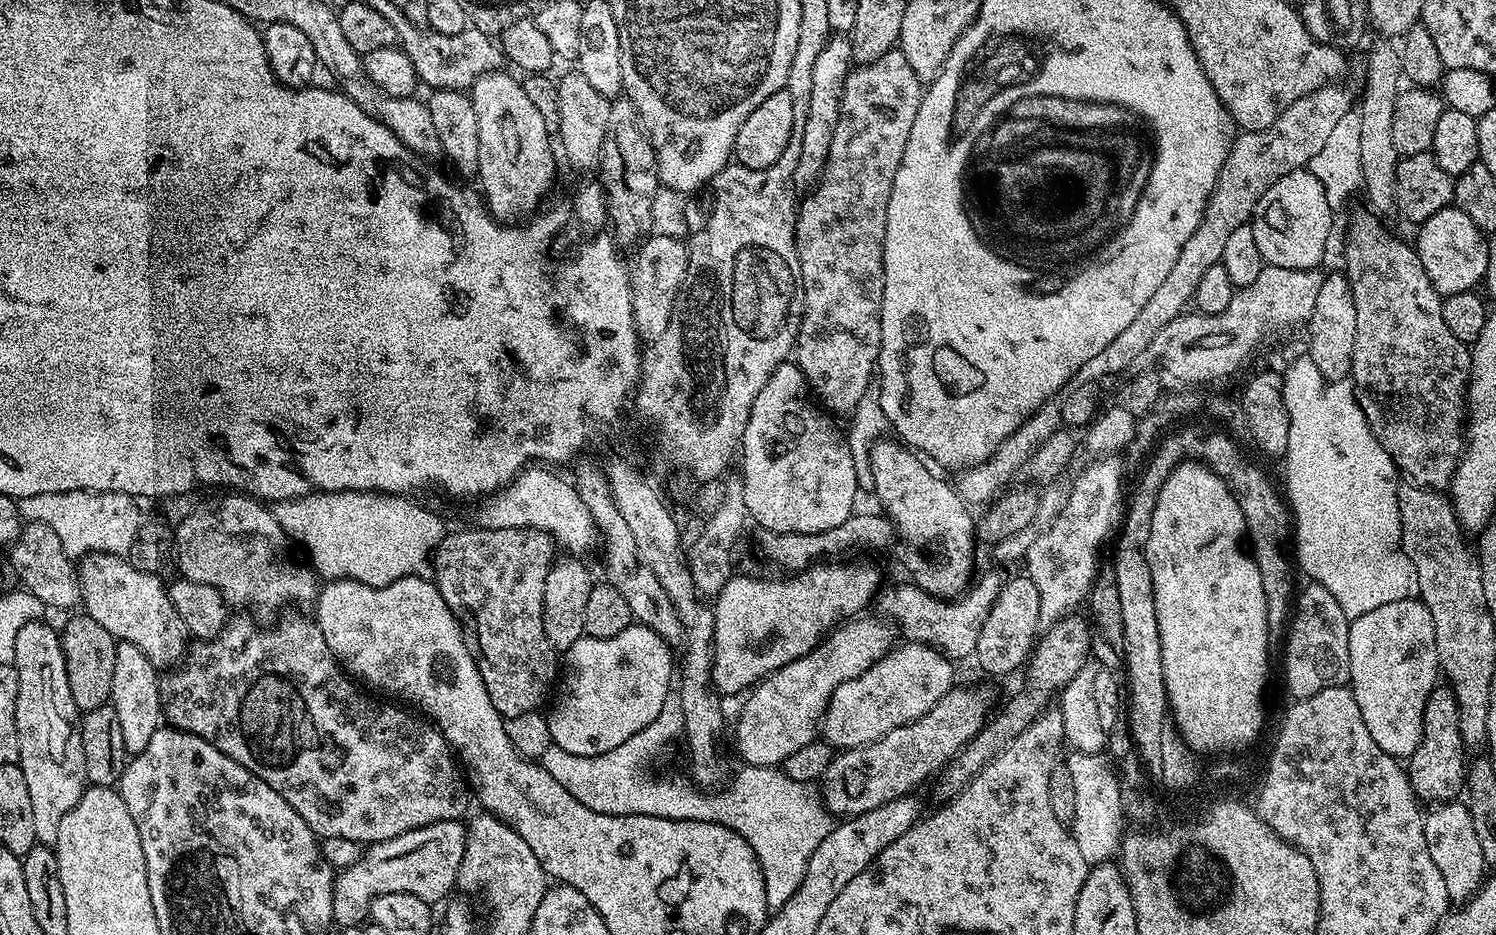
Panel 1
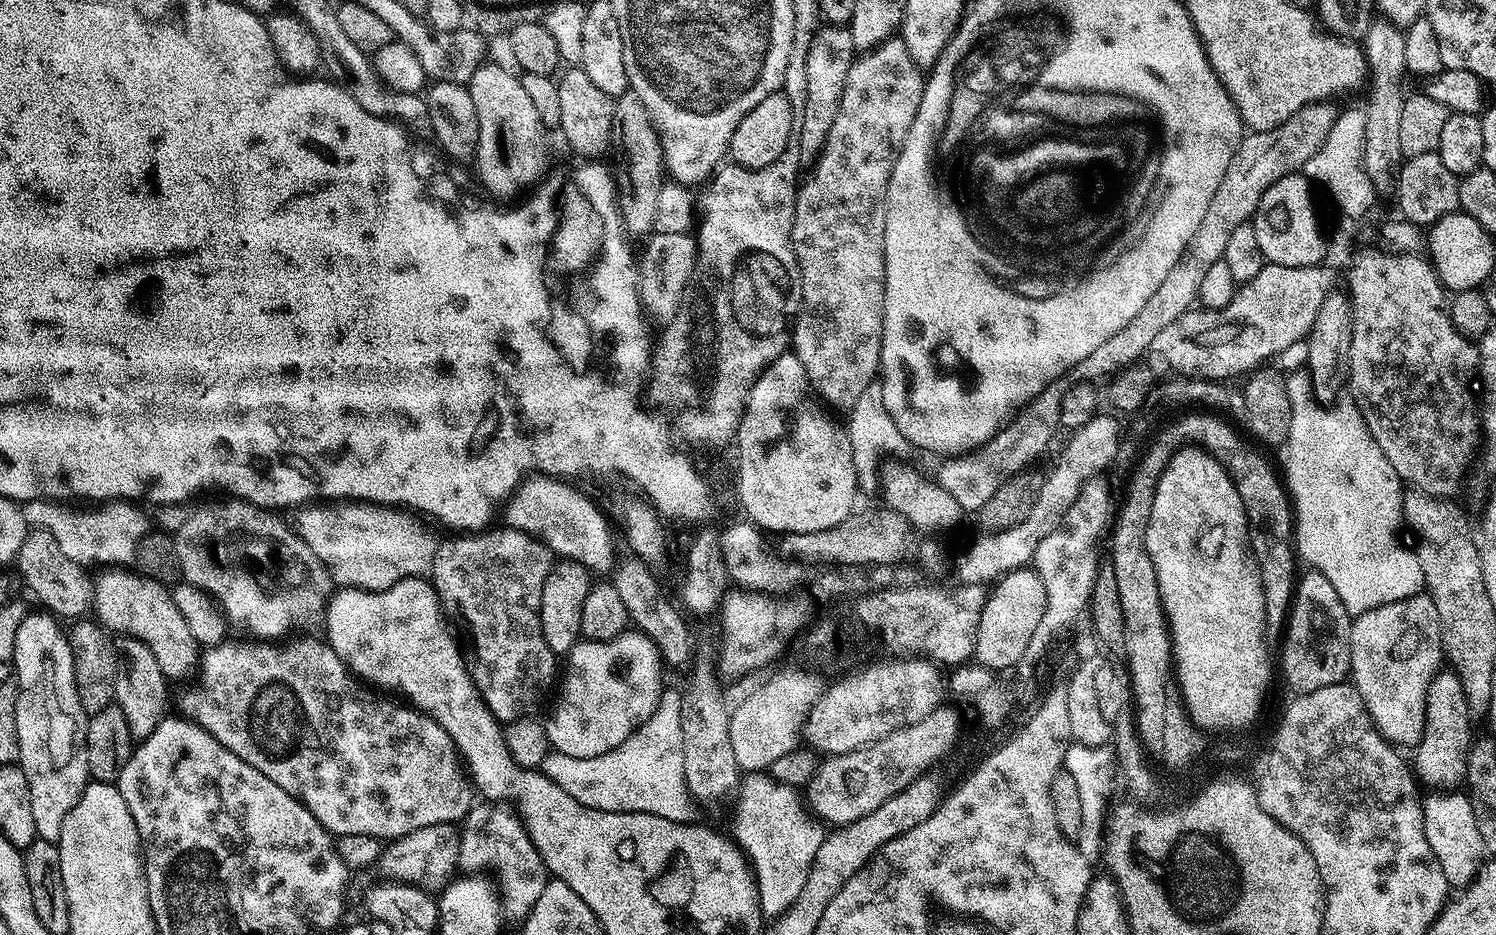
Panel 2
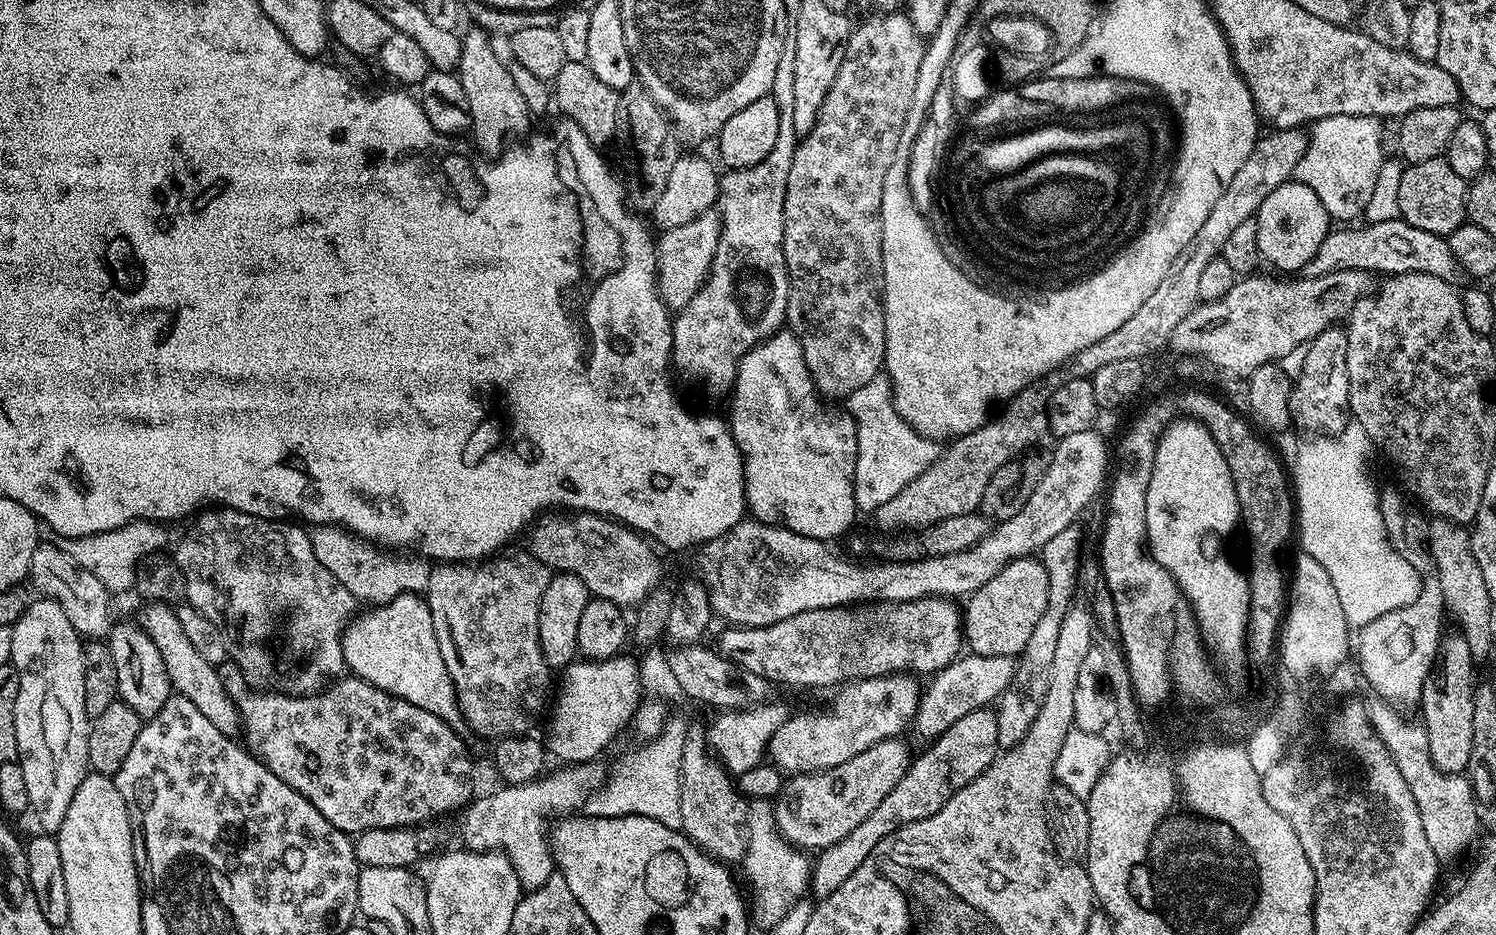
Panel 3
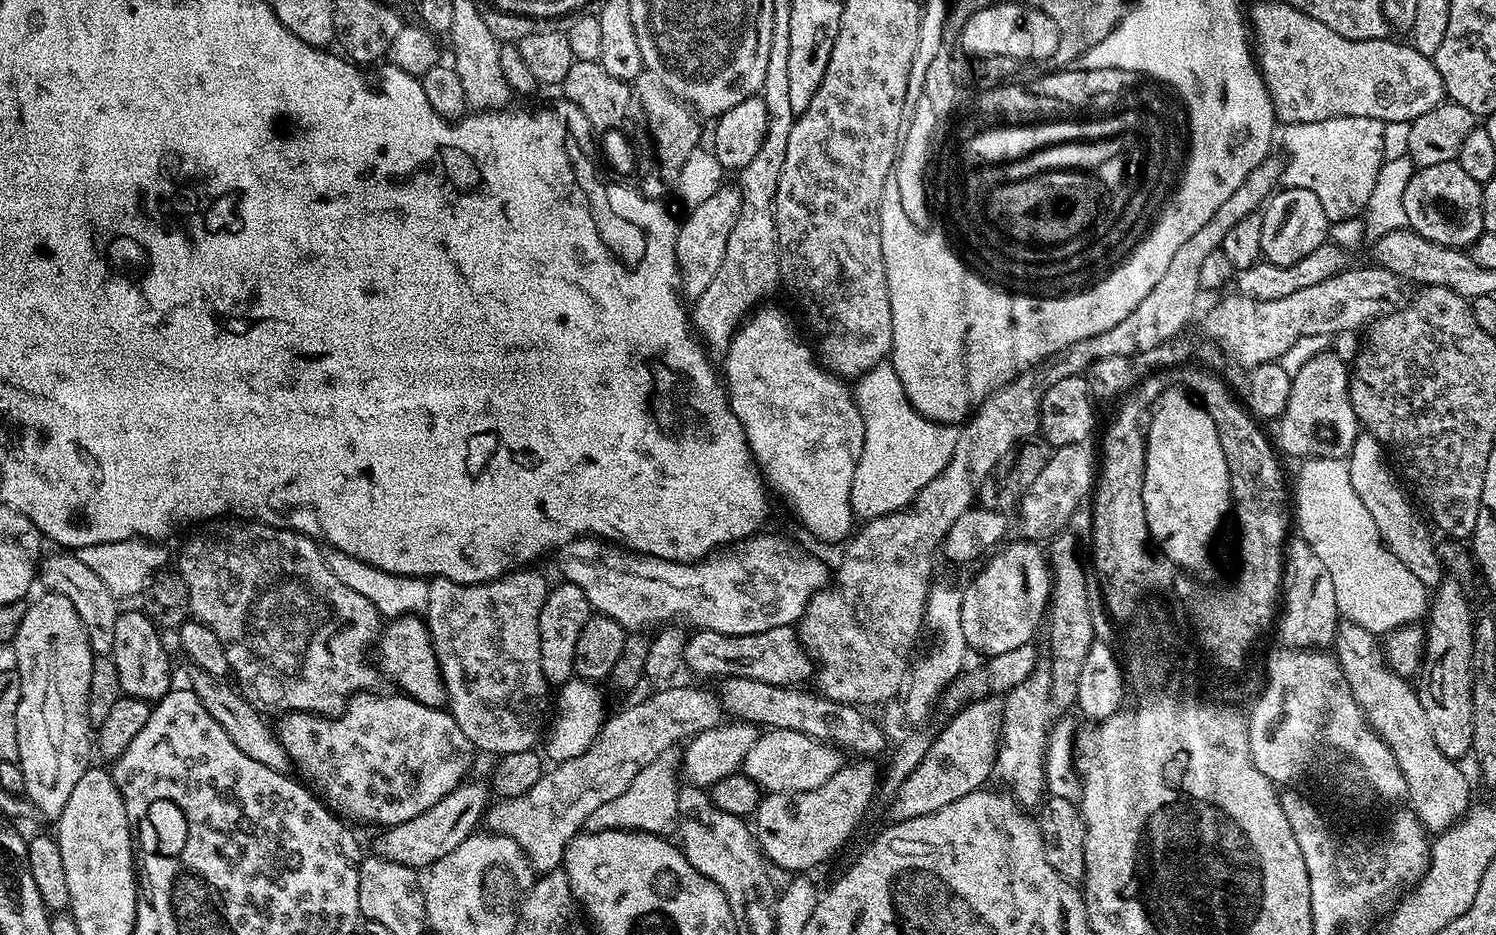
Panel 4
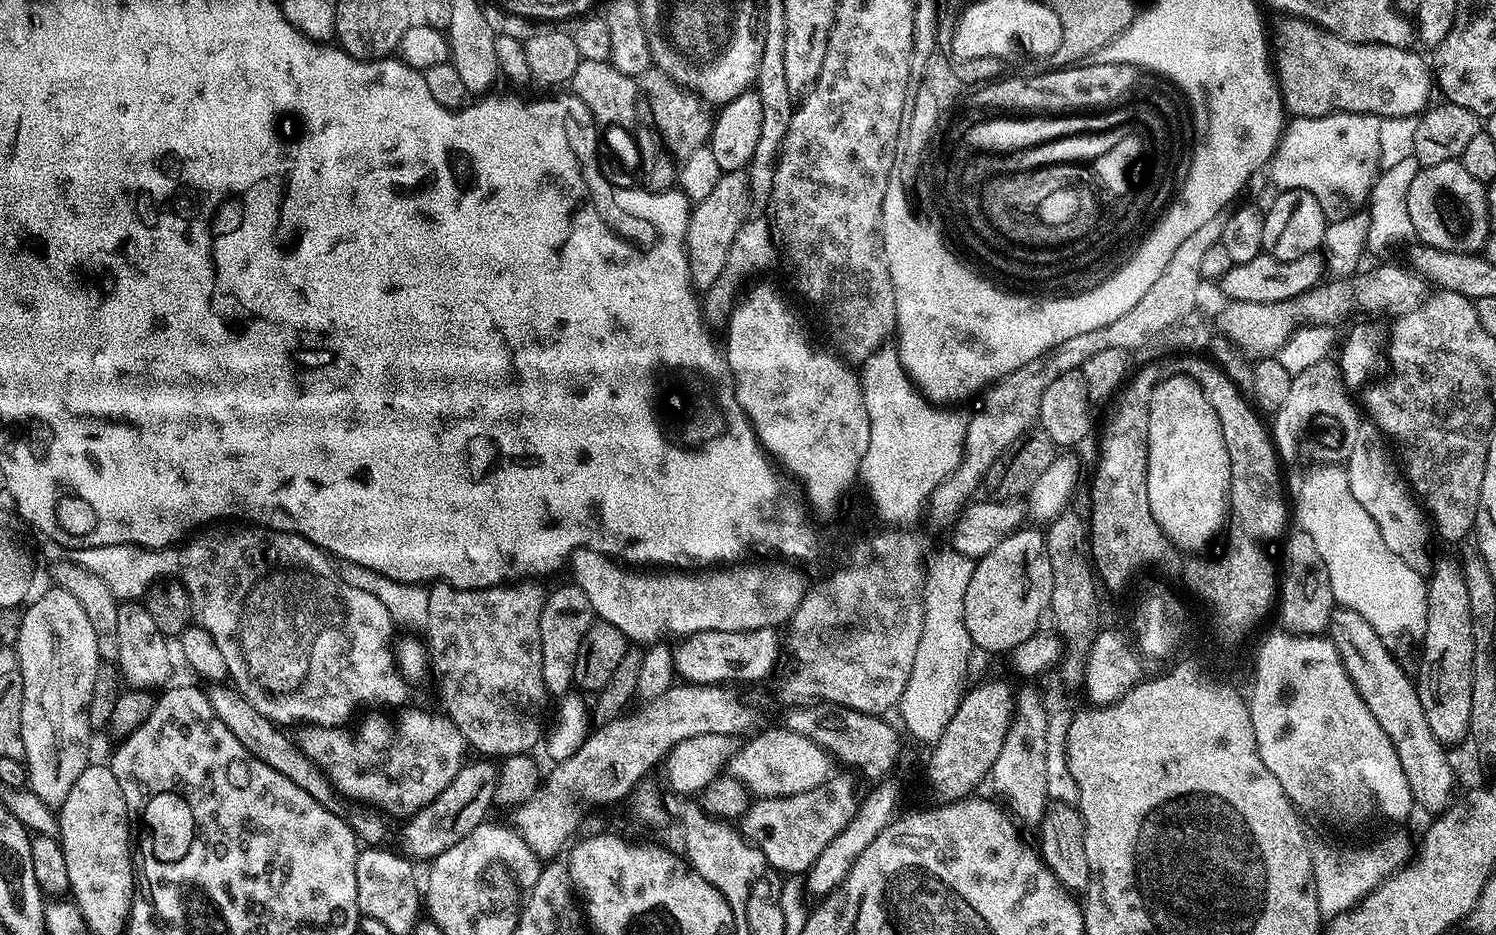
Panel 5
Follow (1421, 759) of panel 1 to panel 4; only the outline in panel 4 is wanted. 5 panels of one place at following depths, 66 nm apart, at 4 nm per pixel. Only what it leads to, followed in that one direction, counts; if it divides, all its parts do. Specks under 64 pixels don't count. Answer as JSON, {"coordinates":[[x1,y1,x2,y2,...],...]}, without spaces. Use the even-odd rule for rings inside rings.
{"coordinates":[[1444,578,1431,593,1430,603,1426,609,1426,639,1424,658,1418,673,1418,691,1422,702,1422,711,1426,713,1430,725,1430,734,1438,742,1438,750,1446,758,1460,762,1464,755,1472,752,1472,727,1470,726,1470,702,1472,701,1472,655,1474,654,1474,611,1468,605,1468,598,1459,579]]}

